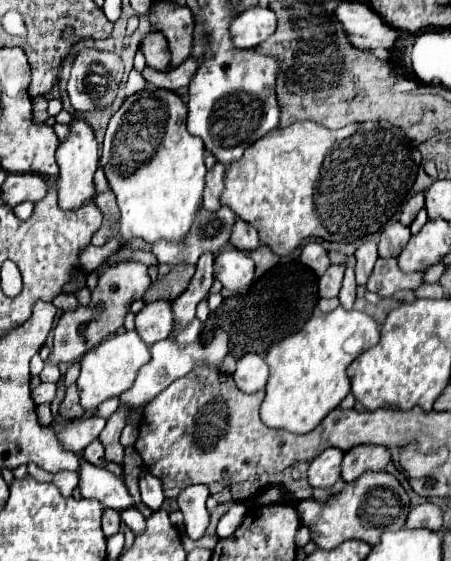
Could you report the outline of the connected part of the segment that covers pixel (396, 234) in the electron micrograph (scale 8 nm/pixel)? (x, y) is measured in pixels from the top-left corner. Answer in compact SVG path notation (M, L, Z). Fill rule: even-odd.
M400 221L390 223L380 235L380 243L378 243L380 257L398 257L404 245L408 243L408 239L410 239L410 227L400 225Z

